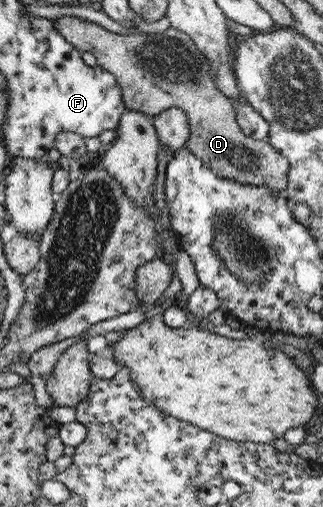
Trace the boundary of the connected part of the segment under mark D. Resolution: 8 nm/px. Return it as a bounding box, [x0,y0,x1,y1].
[52,16,287,194]

